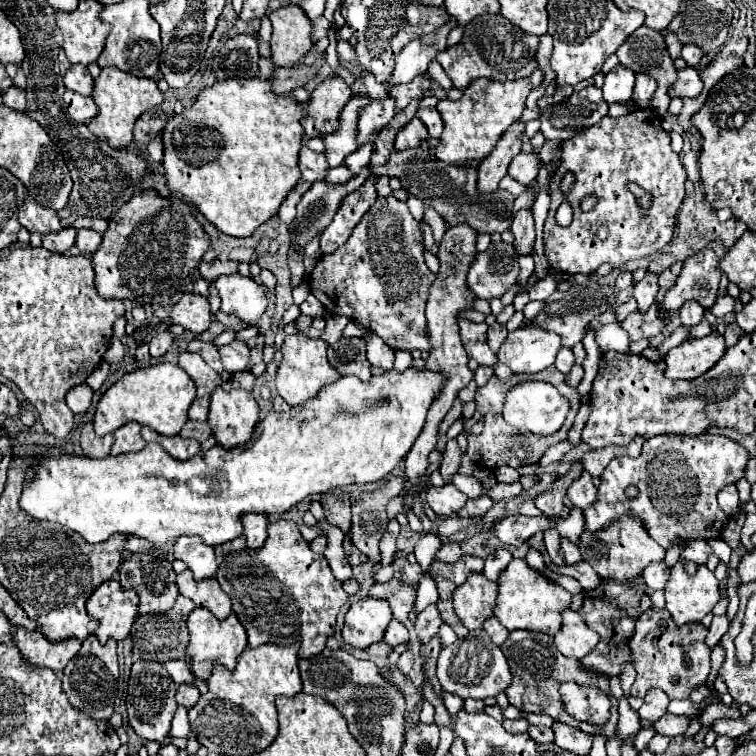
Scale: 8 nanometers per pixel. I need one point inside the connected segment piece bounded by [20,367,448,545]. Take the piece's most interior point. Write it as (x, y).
(354, 432)

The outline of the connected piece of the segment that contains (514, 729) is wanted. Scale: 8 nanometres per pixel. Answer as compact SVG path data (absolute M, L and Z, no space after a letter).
M520 717L520 719L514 719L514 721L508 721L508 719L504 719L504 729L506 731L510 731L510 733L522 733L522 731L528 731L528 721L524 719L524 717Z

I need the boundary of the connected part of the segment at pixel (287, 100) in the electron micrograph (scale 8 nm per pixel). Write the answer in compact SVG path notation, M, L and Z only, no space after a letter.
M254 77L254 79L228 79L228 81L216 81L214 85L206 87L204 91L200 91L196 103L190 109L184 109L182 113L174 115L168 119L164 131L162 131L162 143L164 143L164 177L166 177L166 187L172 193L182 195L182 199L186 203L190 203L192 207L196 207L220 233L226 235L234 235L234 237L248 237L252 235L252 231L262 225L264 221L268 221L278 209L280 203L284 201L284 197L294 189L294 185L300 179L300 169L298 169L298 151L302 147L302 125L300 119L304 117L304 109L300 109L298 101L292 95L274 95L270 91L270 83L268 79L262 77Z

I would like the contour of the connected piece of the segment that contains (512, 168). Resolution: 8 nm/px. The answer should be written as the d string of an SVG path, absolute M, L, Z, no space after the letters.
M534 153L516 155L508 165L508 175L520 181L522 185L528 185L538 175L538 157Z

